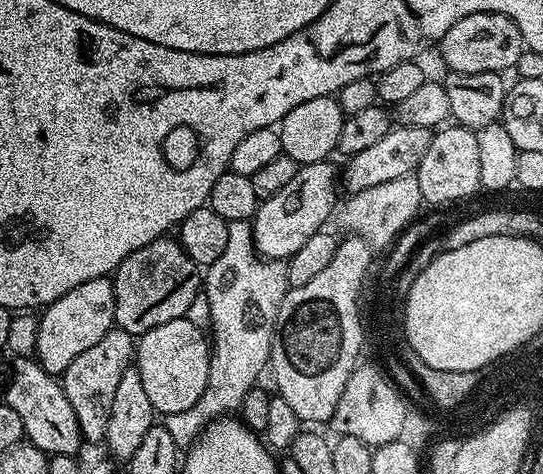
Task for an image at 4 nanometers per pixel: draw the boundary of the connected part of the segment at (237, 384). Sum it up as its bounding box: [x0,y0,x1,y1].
[164,219,286,449]

